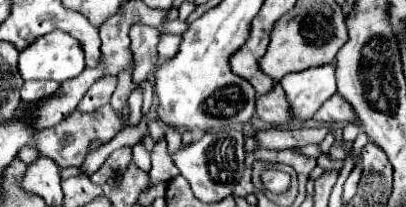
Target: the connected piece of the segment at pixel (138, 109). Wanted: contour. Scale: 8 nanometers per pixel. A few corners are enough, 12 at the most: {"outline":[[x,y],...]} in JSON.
{"outline":[[142,89],[128,99],[130,117],[126,125],[136,127],[142,117]]}

